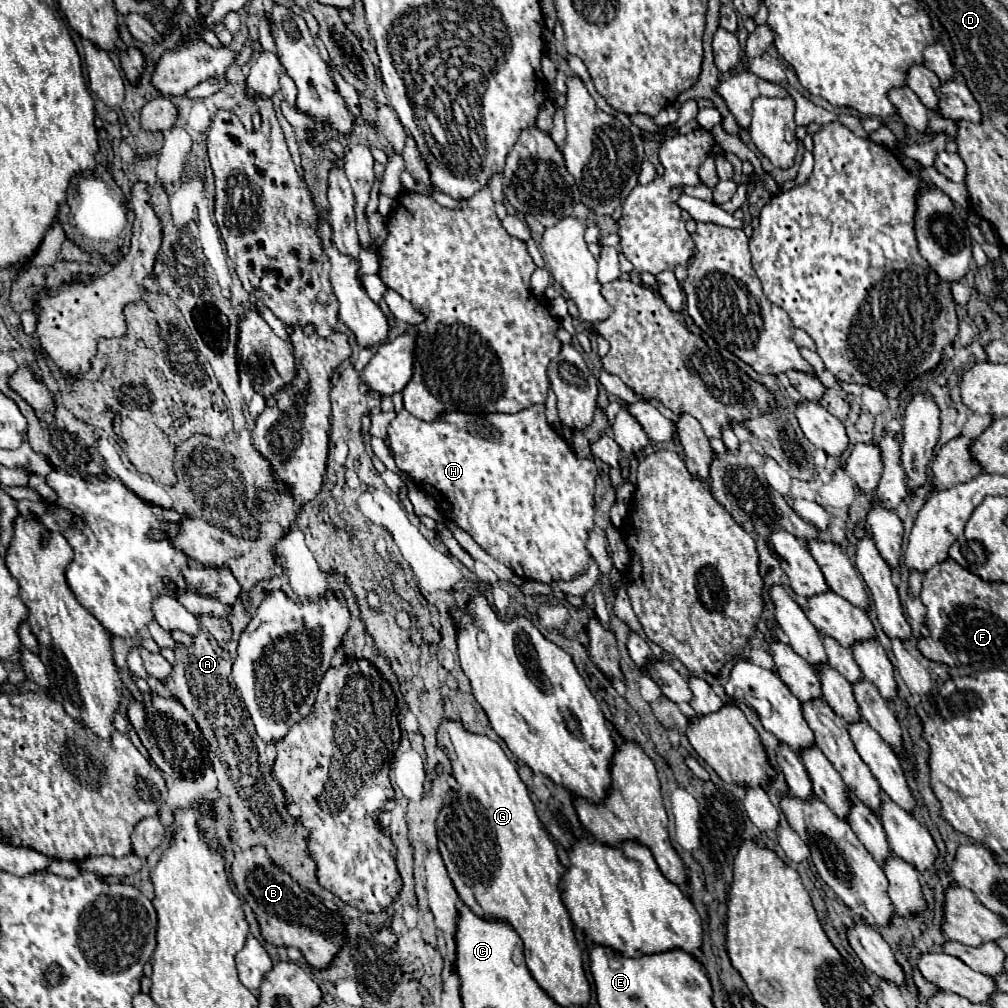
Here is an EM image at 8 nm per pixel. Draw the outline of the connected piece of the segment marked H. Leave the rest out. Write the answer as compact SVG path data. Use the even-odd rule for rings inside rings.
M532 405L524 411L518 411L514 415L506 415L506 413L488 413L488 415L468 415L468 413L446 413L442 419L426 423L416 419L414 415L410 415L406 409L402 409L390 423L388 429L390 441L388 447L396 459L396 465L406 471L416 485L428 493L436 503L438 509L444 513L444 517L452 519L458 527L462 527L484 551L488 551L494 559L498 559L500 563L504 563L506 567L510 567L516 575L520 575L522 579L532 579L532 581L542 581L542 583L550 583L550 581L572 581L578 575L582 575L588 569L588 561L590 561L590 551L586 549L586 541L588 541L588 533L594 527L594 479L598 475L598 467L592 459L580 459L576 457L576 453L572 451L572 447L568 445L566 439L562 439L546 421L544 417L544 405Z

